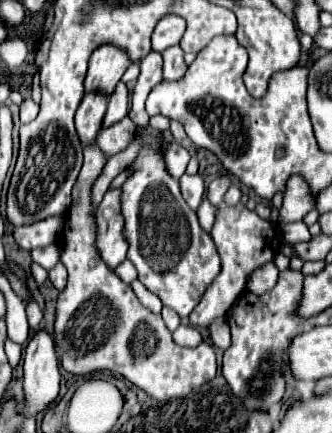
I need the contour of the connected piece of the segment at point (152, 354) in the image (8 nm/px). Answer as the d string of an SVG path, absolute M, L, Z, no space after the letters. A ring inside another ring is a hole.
M97 146L85 148L83 155L83 168L73 190L73 208L69 210L69 228L63 230L61 238L61 262L69 270L69 280L57 298L53 324L59 364L65 372L81 376L97 370L117 372L157 400L183 398L193 388L199 388L215 378L215 352L207 342L201 342L197 348L177 346L171 332L163 324L161 314L147 310L137 300L131 286L123 284L113 270L101 262L93 246L95 216L91 212L89 188L101 174L107 160Z

